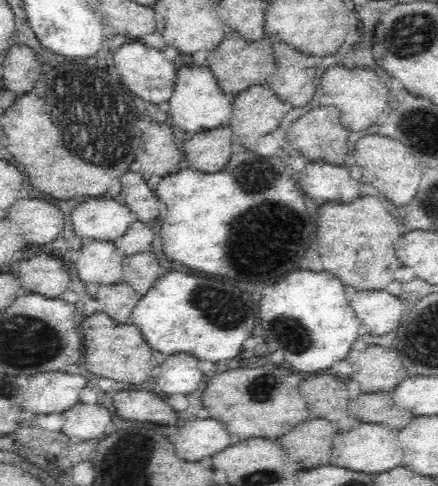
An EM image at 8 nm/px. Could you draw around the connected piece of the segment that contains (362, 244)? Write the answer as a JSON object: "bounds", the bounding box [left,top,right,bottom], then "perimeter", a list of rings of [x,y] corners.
{"bounds":[315,195,402,291],"perimeter":[[[372,195],[360,196],[349,203],[324,203],[322,207],[316,203],[315,209],[318,210],[318,251],[324,271],[358,291],[386,289],[402,267],[395,254],[394,241],[400,237],[396,219]]]}

